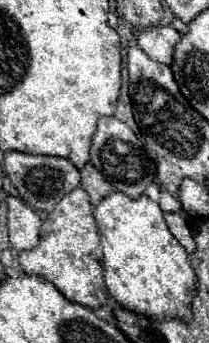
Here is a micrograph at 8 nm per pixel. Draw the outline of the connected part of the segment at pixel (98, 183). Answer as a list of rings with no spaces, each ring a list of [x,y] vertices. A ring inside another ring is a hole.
[[[86,164],[82,168],[82,184],[80,186],[90,194],[90,204],[92,206],[98,204],[112,190],[112,186],[102,178],[102,174],[96,172],[94,166],[90,166],[90,164]]]

